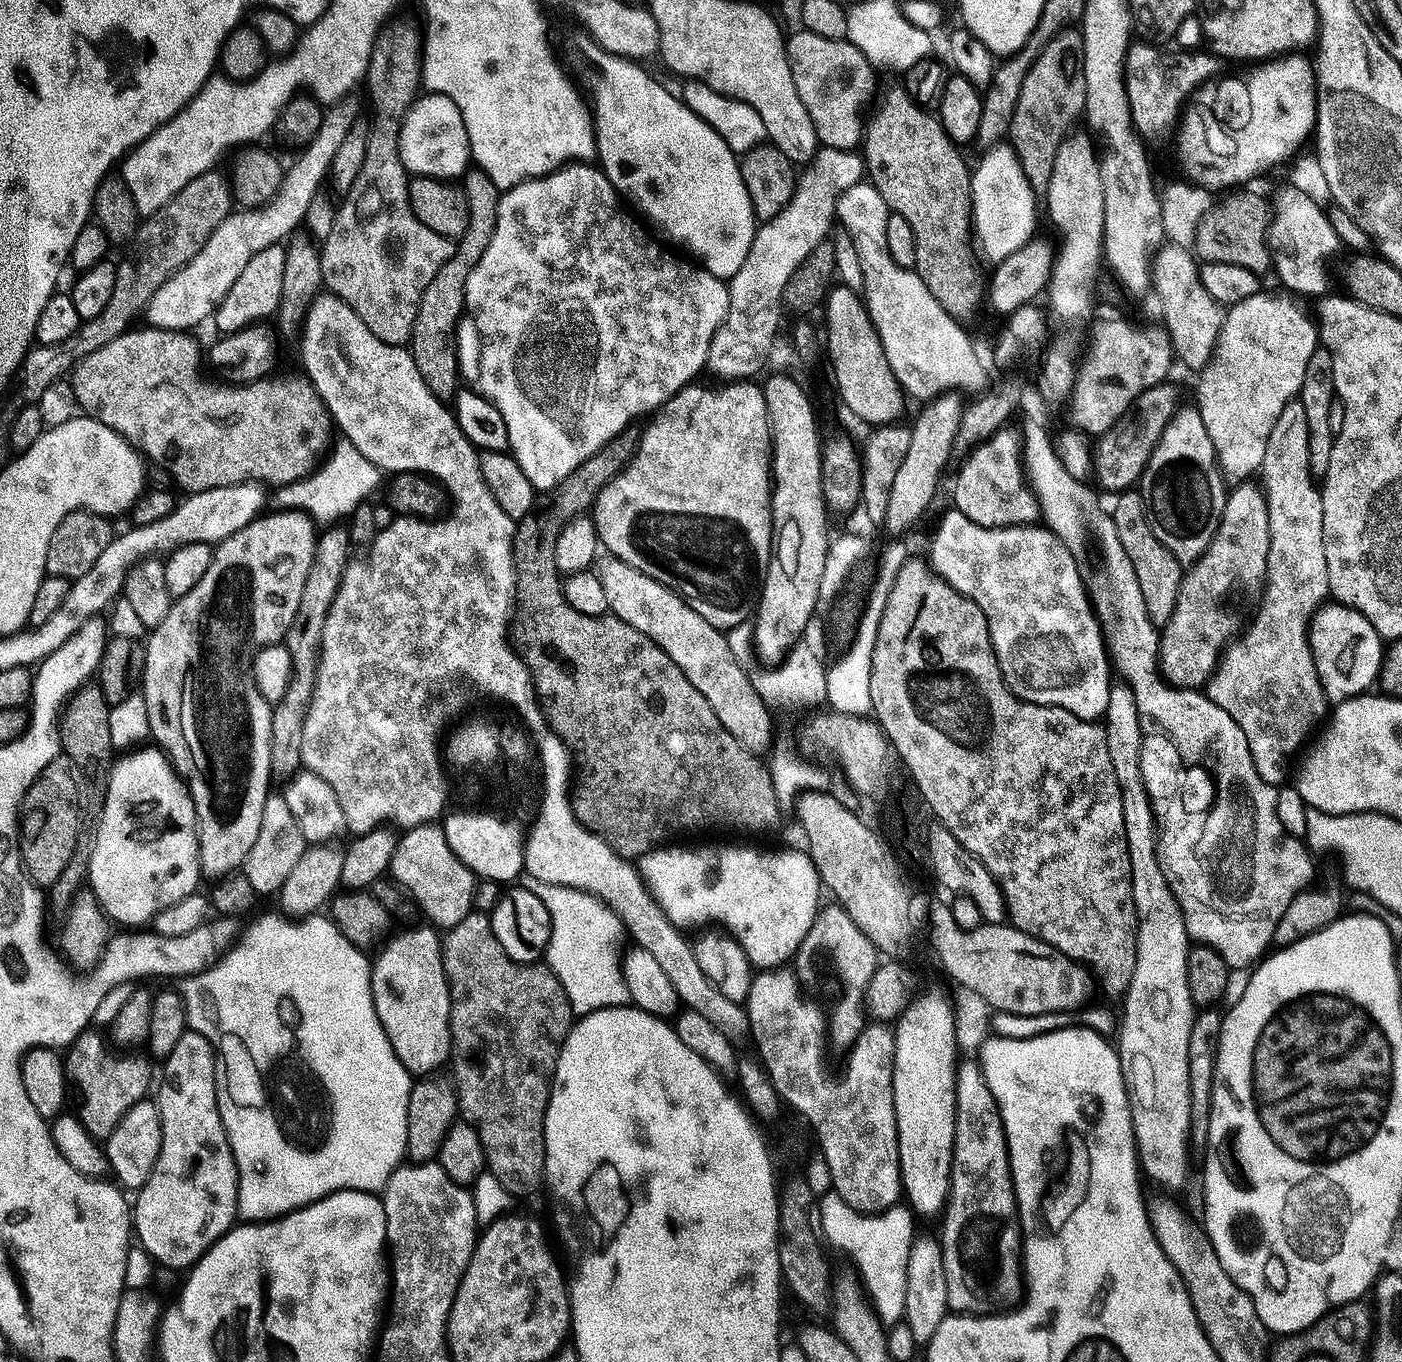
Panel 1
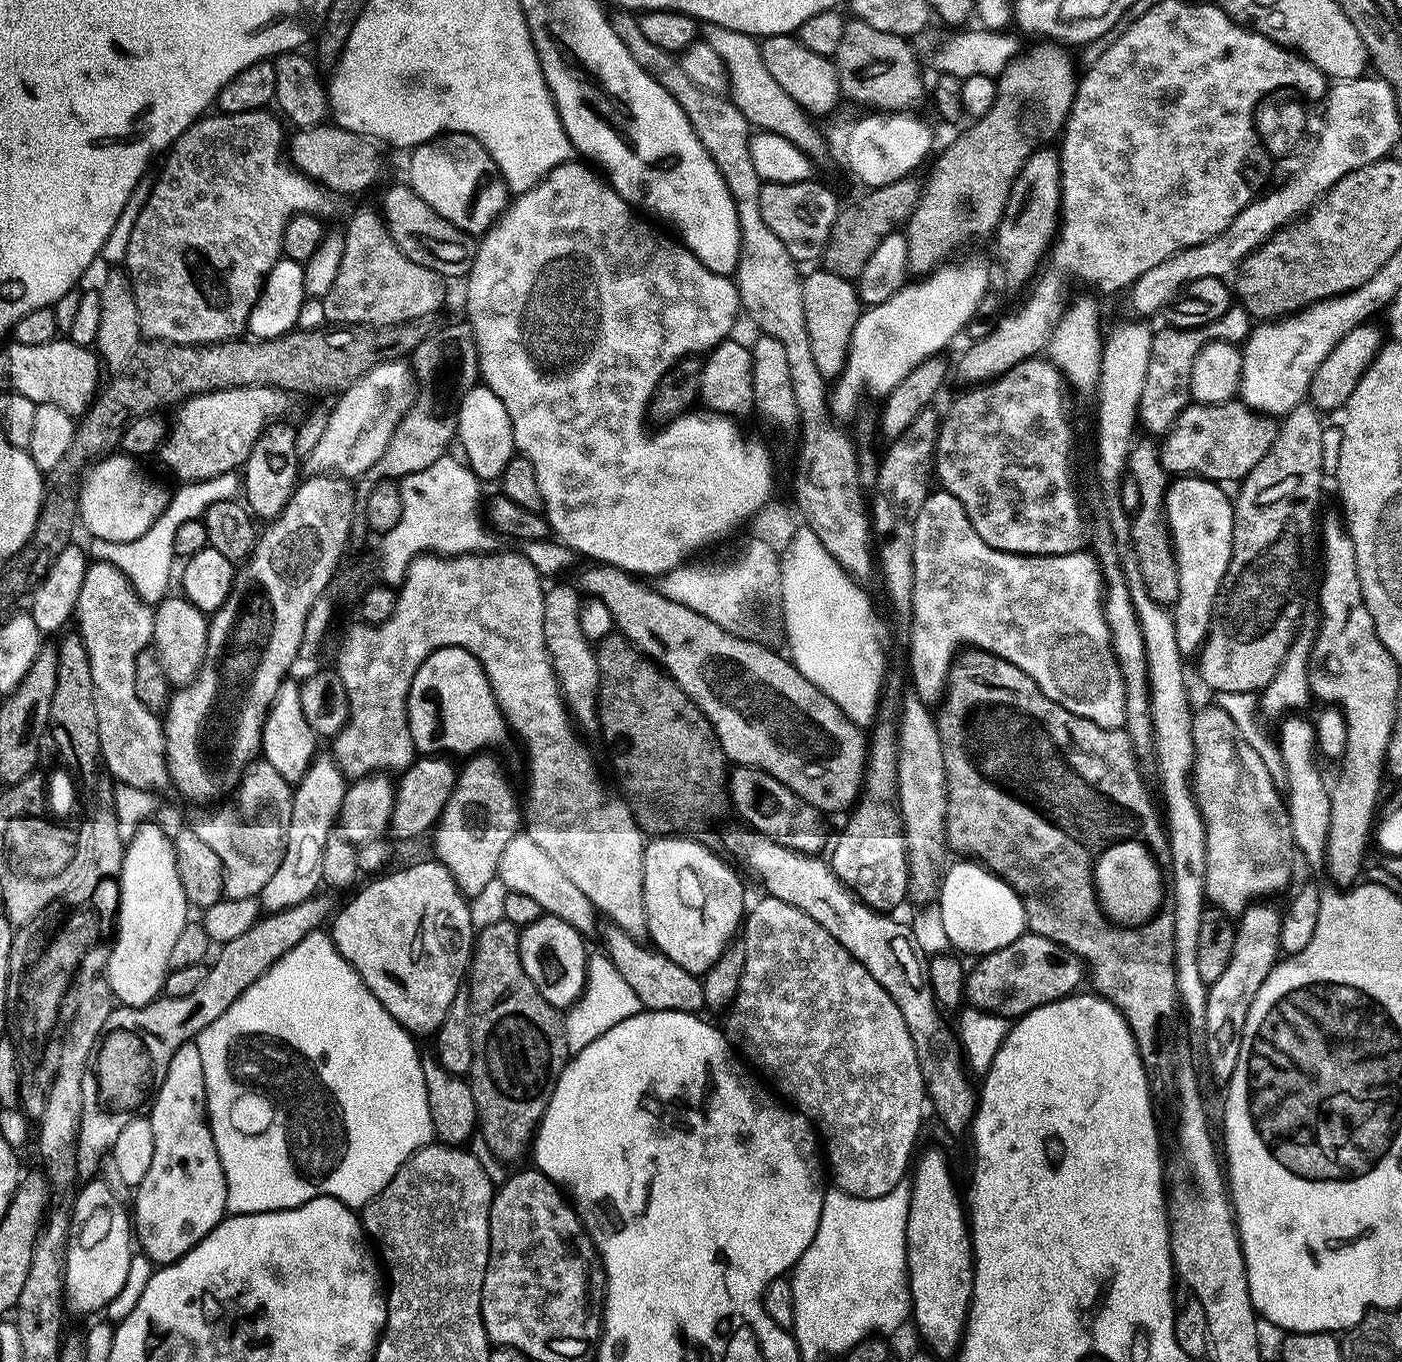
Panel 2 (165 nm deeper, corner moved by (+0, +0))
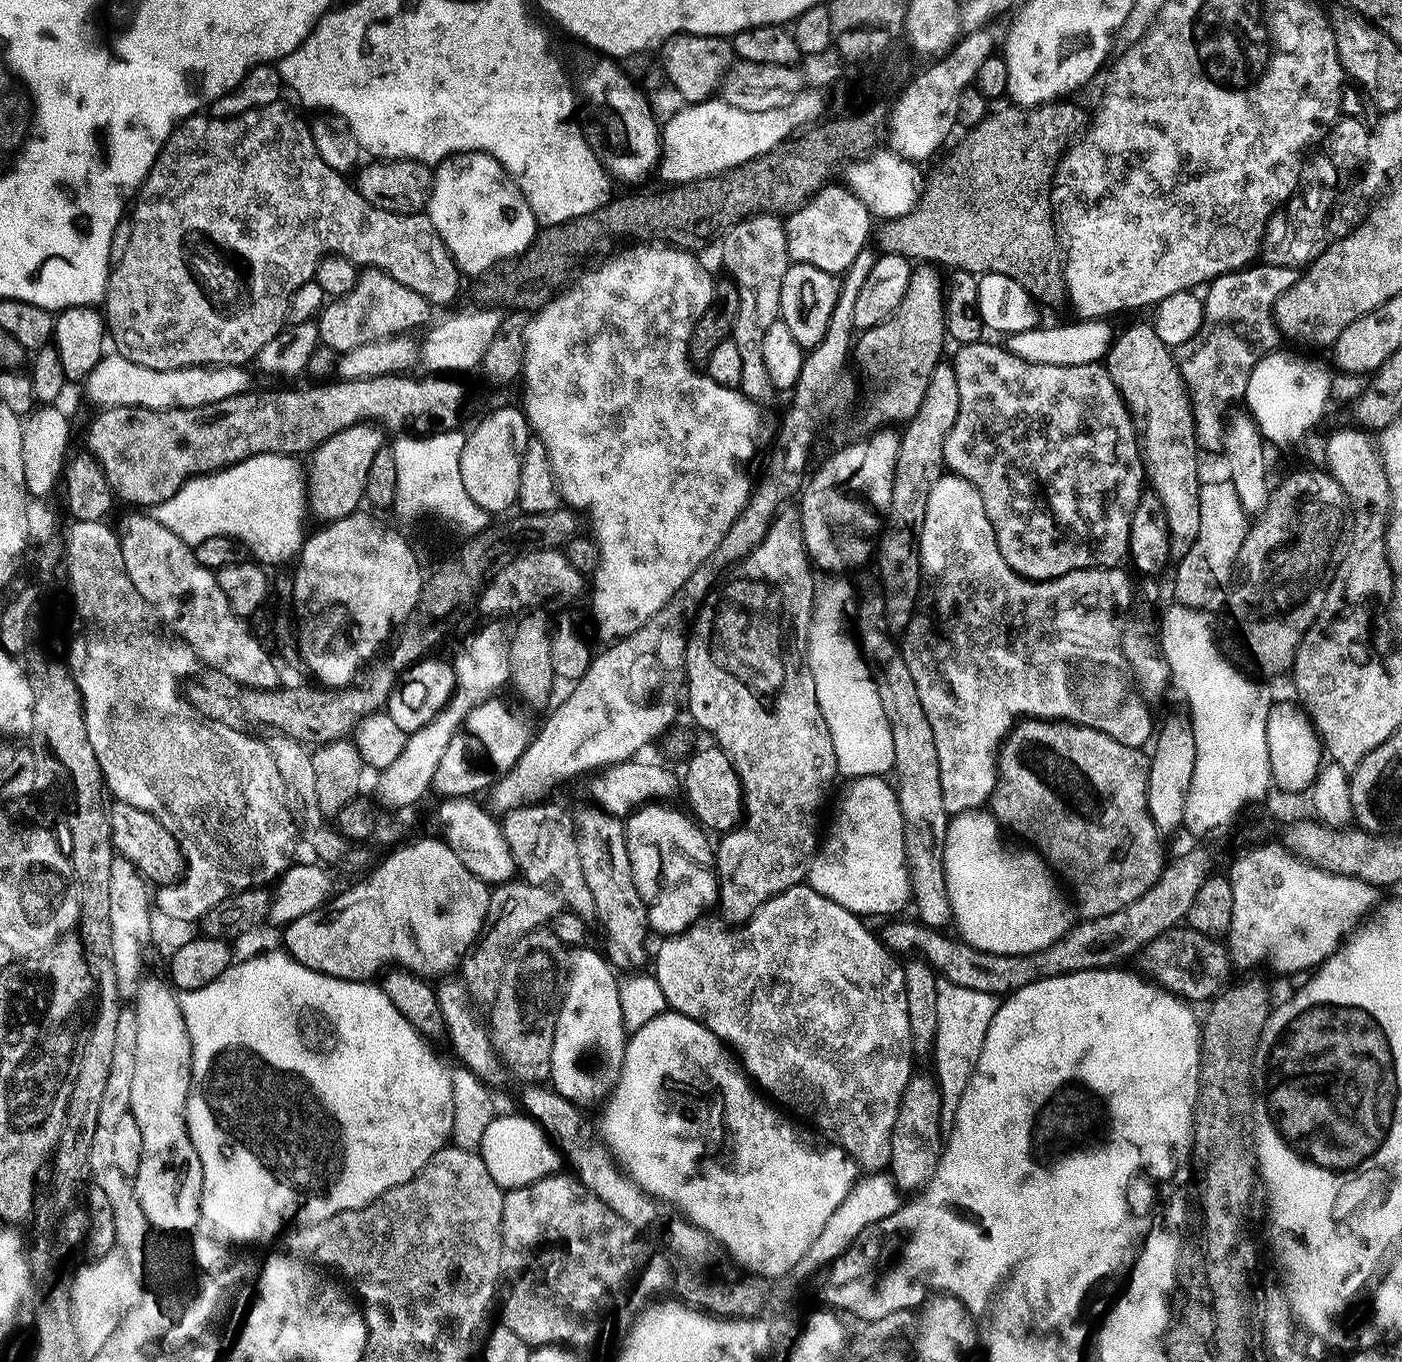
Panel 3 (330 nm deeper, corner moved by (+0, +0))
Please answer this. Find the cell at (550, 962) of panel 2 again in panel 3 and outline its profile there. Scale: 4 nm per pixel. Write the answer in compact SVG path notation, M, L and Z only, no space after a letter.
M577 947L571 953L572 961L571 956L567 961L568 981L562 984L552 1051L551 1087L562 1098L577 1106L599 1105L612 1095L620 1080L630 1039L622 1018L617 973L607 955L600 953L599 956L590 947Z

